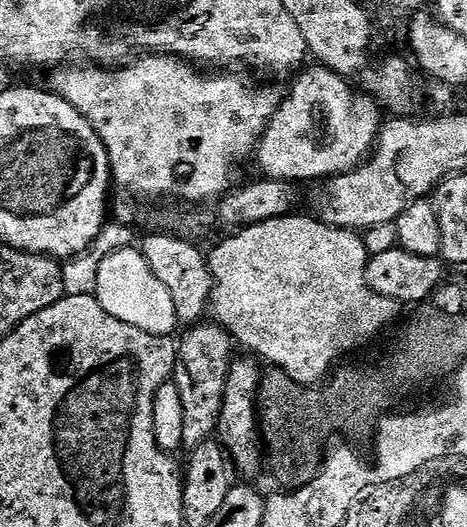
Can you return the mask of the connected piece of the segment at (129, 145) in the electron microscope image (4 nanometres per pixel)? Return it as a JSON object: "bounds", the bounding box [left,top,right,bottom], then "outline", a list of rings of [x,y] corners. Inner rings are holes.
{"bounds":[52,53,282,204],"outline":[[[146,53],[138,62],[133,62],[130,66],[122,65],[117,68],[102,68],[96,64],[73,64],[68,68],[61,68],[56,71],[53,78],[52,89],[60,98],[65,98],[67,104],[74,106],[81,115],[86,118],[97,133],[105,151],[109,157],[109,168],[111,178],[114,183],[126,186],[138,199],[141,198],[173,198],[169,200],[180,200],[185,204],[205,204],[210,200],[216,200],[223,194],[228,194],[234,189],[233,177],[237,174],[237,169],[245,161],[254,157],[257,143],[260,142],[265,129],[269,127],[269,121],[273,119],[273,114],[281,107],[282,91],[277,91],[273,86],[256,86],[245,74],[233,74],[237,72],[205,72],[200,74],[192,65],[187,64],[186,59],[179,58],[171,54],[151,54]]]}

